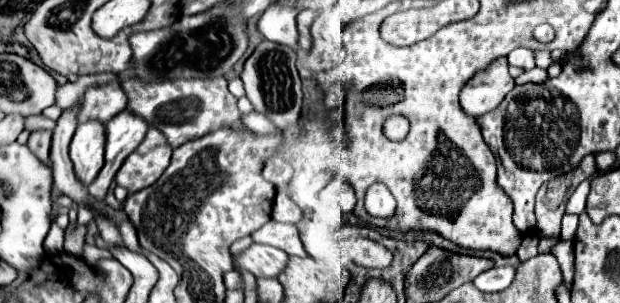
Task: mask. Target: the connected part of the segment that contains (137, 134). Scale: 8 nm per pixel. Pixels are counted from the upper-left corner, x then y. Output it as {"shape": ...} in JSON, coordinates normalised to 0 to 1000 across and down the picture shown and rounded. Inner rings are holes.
{"shape":[[[200,360],[171,406],[171,512],[168,512],[168,551],[155,578],[155,597],[142,611],[142,637],[148,650],[158,650],[158,663],[168,663],[168,644],[184,597],[184,571],[197,551],[203,512],[210,512],[235,452],[239,406],[232,386],[216,380],[210,360]]]}

